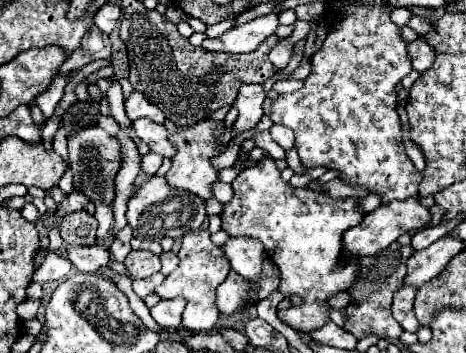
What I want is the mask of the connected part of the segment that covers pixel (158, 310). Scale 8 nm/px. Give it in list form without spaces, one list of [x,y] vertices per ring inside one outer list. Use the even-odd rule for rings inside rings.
[[[176,297],[176,299],[168,299],[168,301],[160,301],[158,305],[154,305],[150,309],[152,317],[156,319],[156,323],[164,329],[176,329],[182,323],[182,311],[184,311],[184,299]]]

